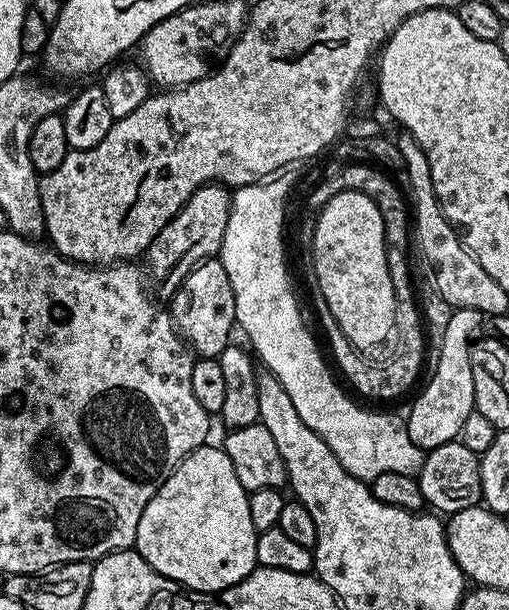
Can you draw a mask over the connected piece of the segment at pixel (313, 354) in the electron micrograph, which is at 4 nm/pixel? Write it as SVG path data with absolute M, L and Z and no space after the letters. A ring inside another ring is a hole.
M280 173L231 192L230 221L226 221L226 237L218 257L234 289L239 330L244 330L245 337L252 342L251 350L263 370L278 377L298 417L330 445L330 453L342 461L346 473L365 481L377 479L381 473L419 476L426 452L410 441L405 420L384 411L359 407L351 399L353 396L336 384L337 376L325 352L322 347L320 352L315 337L300 316L300 303L292 292L292 279L284 260L284 210L296 183L295 177L288 174Z

